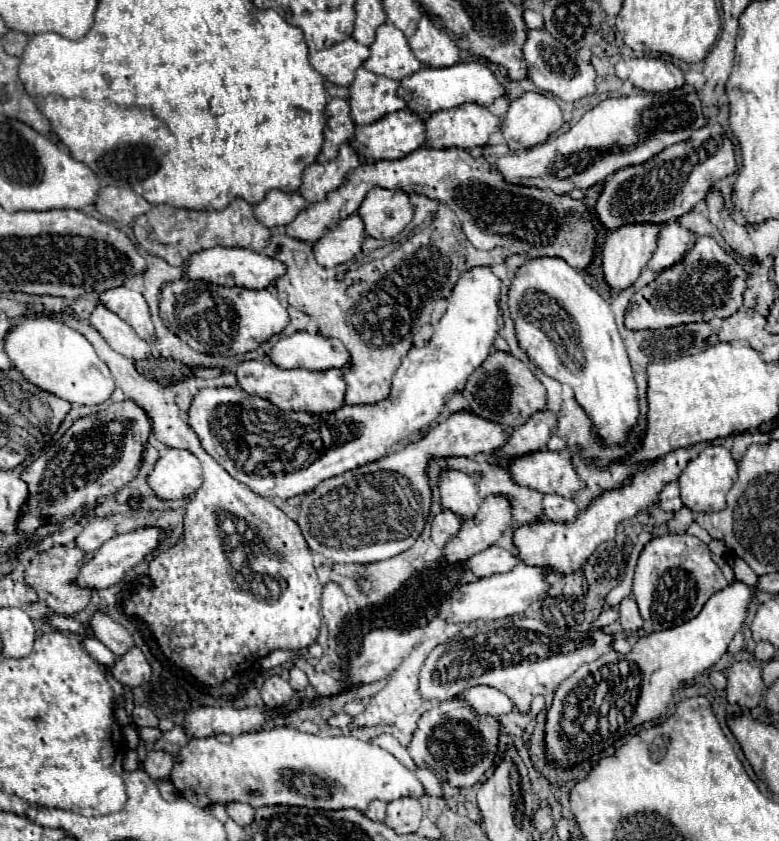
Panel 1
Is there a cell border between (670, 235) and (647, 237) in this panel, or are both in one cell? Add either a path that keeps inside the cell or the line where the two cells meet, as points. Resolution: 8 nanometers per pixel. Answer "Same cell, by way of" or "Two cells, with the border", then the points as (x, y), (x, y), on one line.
Two cells, with the border (648, 267), (649, 260), (651, 260), (653, 254), (655, 253), (655, 250), (657, 249), (658, 237), (664, 225)

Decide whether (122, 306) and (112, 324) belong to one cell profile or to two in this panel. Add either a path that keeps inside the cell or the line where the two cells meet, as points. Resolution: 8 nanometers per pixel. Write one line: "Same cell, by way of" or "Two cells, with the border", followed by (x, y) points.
Two cells, with the border (98, 302), (115, 312), (119, 318), (128, 322), (129, 326), (139, 335), (139, 338), (151, 342)

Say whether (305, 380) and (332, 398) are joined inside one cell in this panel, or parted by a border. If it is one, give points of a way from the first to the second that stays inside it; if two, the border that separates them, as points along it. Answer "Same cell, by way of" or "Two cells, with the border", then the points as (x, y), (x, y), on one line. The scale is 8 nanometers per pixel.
Same cell, by way of (312, 400)

